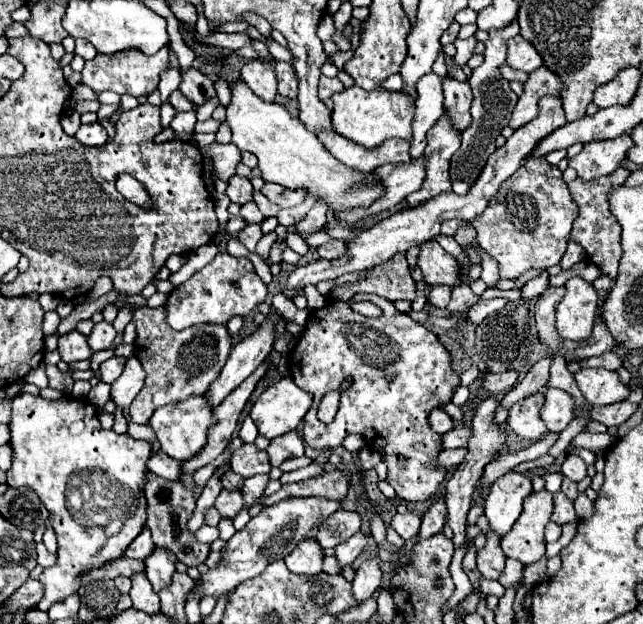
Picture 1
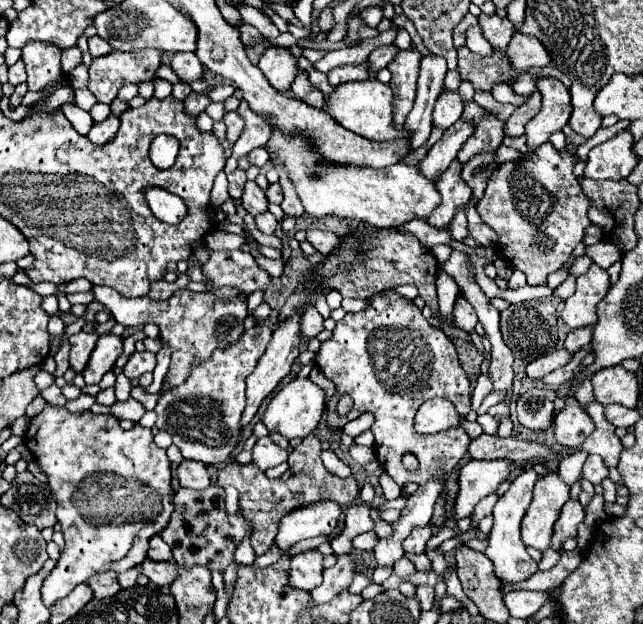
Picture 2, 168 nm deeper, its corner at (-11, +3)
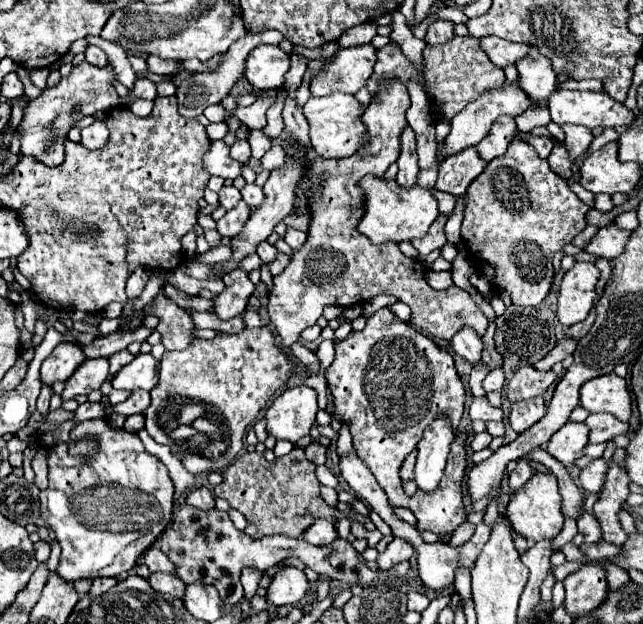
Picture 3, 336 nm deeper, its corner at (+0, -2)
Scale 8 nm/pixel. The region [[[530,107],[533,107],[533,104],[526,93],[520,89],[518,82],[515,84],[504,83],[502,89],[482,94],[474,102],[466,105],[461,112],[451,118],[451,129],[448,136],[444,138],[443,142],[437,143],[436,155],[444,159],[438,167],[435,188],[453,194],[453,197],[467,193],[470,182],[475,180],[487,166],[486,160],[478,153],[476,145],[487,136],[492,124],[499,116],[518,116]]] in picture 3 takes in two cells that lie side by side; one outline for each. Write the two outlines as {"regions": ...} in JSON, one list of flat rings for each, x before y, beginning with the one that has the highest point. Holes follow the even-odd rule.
{"regions":[[[518,82,515,84,504,83,502,89,482,94,482,96,479,96,474,102,470,102,461,112,458,112,458,114,451,118,451,129,448,136,444,138,443,142,437,143,437,157,445,158,461,152,461,150,468,148,468,146,478,145,490,132,492,124,496,122,499,116,518,116,525,110,530,109,530,107,533,107,533,104,526,96,526,93,520,89]],[[476,145,468,146,443,159,438,167,435,188,453,194,453,197,467,193,470,182,475,180,486,166,487,162,478,153]]]}

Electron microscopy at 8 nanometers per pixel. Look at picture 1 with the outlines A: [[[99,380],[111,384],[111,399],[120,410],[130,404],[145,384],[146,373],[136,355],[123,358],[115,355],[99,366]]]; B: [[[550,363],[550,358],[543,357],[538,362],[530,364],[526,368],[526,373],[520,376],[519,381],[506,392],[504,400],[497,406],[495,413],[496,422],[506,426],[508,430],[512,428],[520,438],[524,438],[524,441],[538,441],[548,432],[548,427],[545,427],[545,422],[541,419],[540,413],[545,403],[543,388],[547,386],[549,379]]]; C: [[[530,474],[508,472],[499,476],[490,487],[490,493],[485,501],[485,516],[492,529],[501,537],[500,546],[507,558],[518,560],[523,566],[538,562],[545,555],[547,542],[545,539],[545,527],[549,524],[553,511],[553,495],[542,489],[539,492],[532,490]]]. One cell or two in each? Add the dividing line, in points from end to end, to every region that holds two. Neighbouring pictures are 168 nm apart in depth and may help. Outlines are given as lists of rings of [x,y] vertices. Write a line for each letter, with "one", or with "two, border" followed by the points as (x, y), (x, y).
A: two, border (127, 358), (121, 373), (112, 384)
B: two, border (542, 391), (538, 390), (531, 395), (517, 400), (508, 409), (506, 425)
C: two, border (532, 490), (522, 501), (519, 516), (501, 537)

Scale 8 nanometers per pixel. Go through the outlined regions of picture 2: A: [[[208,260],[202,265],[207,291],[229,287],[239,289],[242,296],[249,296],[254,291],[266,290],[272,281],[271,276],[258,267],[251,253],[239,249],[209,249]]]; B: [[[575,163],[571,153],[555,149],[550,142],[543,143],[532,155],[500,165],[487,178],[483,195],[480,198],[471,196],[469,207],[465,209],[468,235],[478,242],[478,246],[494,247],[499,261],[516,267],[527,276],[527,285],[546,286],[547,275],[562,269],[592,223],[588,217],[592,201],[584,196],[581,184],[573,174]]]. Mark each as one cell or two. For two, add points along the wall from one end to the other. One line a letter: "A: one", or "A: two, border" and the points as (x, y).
A: one
B: two, border (479, 198), (476, 210), (480, 218), (496, 235), (493, 246)

